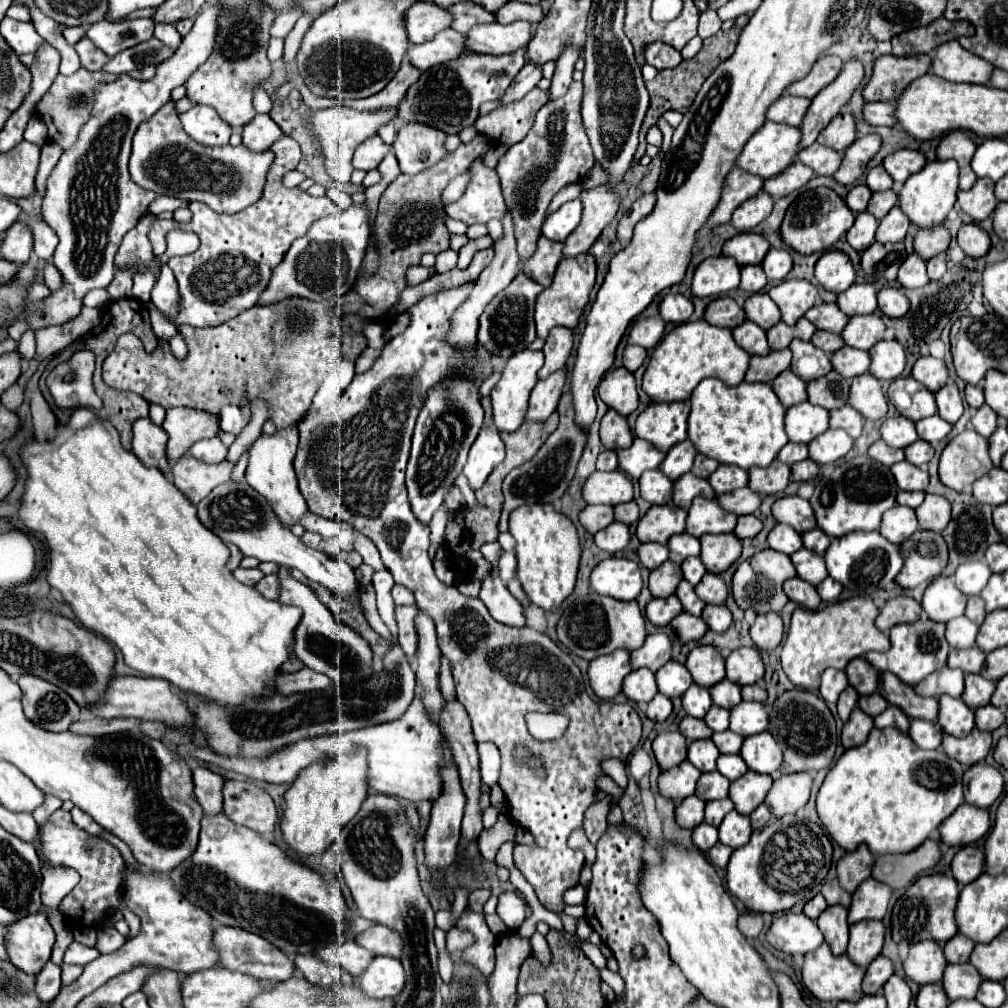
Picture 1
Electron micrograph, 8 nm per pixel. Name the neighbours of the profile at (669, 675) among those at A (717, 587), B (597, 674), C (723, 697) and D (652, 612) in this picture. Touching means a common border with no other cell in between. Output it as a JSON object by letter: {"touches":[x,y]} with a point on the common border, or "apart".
{"A":"apart","B":"apart","C":"apart","D":"apart"}

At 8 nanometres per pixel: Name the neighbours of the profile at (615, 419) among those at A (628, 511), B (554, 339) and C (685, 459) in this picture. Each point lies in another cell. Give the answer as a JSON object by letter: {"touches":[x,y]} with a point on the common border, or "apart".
{"A":"apart","B":"apart","C":"apart"}

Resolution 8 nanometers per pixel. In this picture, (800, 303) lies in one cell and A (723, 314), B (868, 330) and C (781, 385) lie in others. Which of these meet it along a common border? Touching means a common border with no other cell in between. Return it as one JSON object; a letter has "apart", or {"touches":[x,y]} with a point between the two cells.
{"A":"apart","B":"apart","C":"apart"}

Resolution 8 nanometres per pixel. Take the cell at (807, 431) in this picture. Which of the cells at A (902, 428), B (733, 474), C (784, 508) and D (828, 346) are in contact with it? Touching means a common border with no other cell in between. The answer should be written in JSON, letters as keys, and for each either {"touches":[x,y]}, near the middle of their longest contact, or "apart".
{"A":"apart","B":"apart","C":"apart","D":"apart"}

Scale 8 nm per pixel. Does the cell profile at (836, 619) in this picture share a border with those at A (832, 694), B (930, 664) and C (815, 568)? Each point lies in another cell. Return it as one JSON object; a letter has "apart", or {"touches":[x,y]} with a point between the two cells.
{"A":{"touches":[823,672]},"B":{"touches":[881,651]},"C":"apart"}

